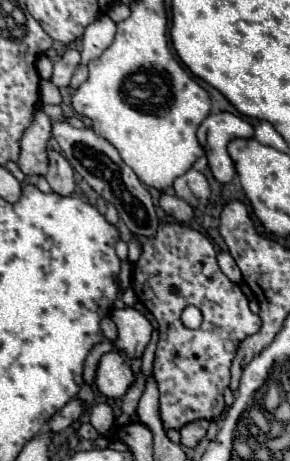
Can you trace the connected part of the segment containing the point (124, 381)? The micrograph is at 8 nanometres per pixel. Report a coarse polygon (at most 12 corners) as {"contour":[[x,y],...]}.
{"contour":[[120,352],[102,356],[96,386],[108,398],[122,398],[134,382]]}

